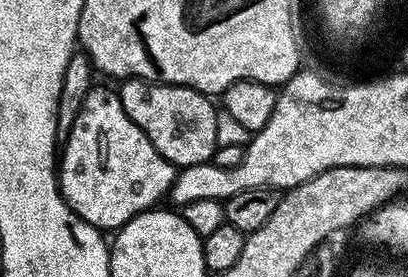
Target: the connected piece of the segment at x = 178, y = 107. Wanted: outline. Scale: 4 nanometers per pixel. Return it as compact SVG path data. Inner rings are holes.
M128 79L119 86L122 111L130 115L130 123L154 143L158 151L177 170L207 165L220 149L218 121L220 113L212 106L213 98L207 93L181 85L162 85L159 81Z

